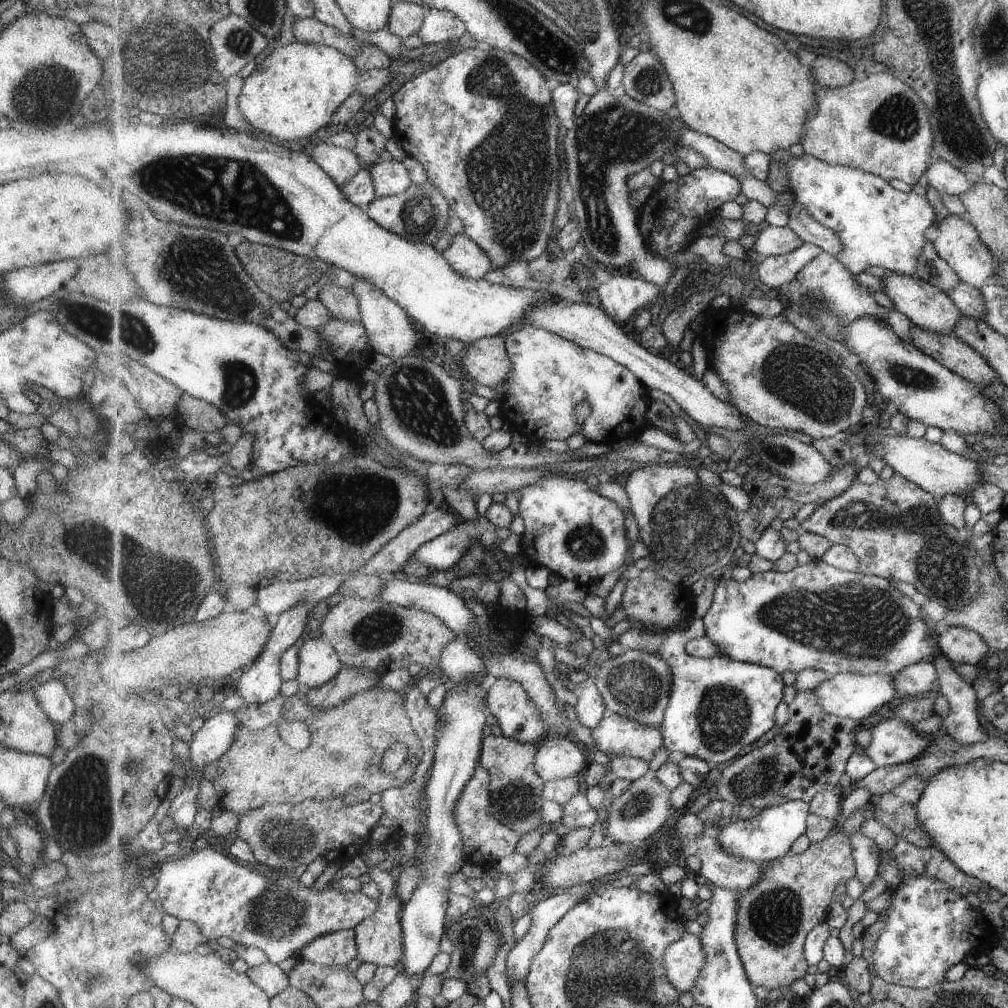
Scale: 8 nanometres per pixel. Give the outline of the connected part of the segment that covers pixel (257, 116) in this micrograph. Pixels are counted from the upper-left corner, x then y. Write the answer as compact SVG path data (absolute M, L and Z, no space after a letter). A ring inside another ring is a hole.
M295 40L292 44L275 49L260 64L250 69L250 75L241 87L238 107L249 125L279 140L309 138L321 128L329 127L336 111L353 94L360 93L371 98L380 93L391 82L391 77L395 77L395 75L389 75L389 72L393 72L393 68L361 70L354 62L354 58L341 50Z

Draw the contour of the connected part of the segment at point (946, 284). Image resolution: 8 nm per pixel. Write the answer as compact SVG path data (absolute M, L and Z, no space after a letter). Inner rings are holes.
M933 243L924 247L924 251L920 255L916 276L945 293L961 282L955 270L939 256Z

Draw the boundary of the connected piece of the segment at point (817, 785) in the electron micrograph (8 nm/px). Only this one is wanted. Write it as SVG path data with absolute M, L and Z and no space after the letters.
M812 690L797 692L788 709L790 718L775 740L733 760L722 771L716 787L723 801L763 811L790 801L810 804L817 794L838 790L849 760L863 750L855 742L861 722L828 714Z

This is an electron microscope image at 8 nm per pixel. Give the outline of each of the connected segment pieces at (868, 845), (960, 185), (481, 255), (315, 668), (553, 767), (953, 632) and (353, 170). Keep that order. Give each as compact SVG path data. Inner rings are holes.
M859 831L850 835L850 842L856 858L856 878L869 888L873 882L880 878L880 867L882 862L882 853L873 838Z
M941 158L933 160L925 177L928 185L936 189L939 194L957 195L957 197L969 191L975 184L961 170Z
M467 234L454 235L449 249L442 252L449 265L467 279L482 280L495 263Z
M306 637L298 651L299 671L296 679L300 686L317 689L338 677L345 666L332 644L324 638Z
M549 735L538 748L535 763L537 774L547 782L582 776L589 761L584 747L573 737Z
M964 627L939 629L936 642L947 658L957 665L977 665L990 652L983 637Z
M320 143L315 146L312 158L341 188L349 185L362 170L360 156L354 150Z

